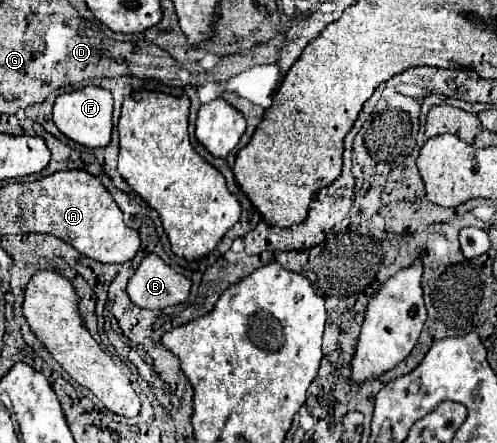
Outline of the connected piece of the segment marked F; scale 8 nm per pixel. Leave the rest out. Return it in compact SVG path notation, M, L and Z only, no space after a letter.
M85 86L73 92L59 94L55 98L53 122L59 128L59 132L71 138L73 142L87 148L97 148L97 146L107 146L111 140L111 128L113 128L111 112L113 112L113 94L99 86Z

